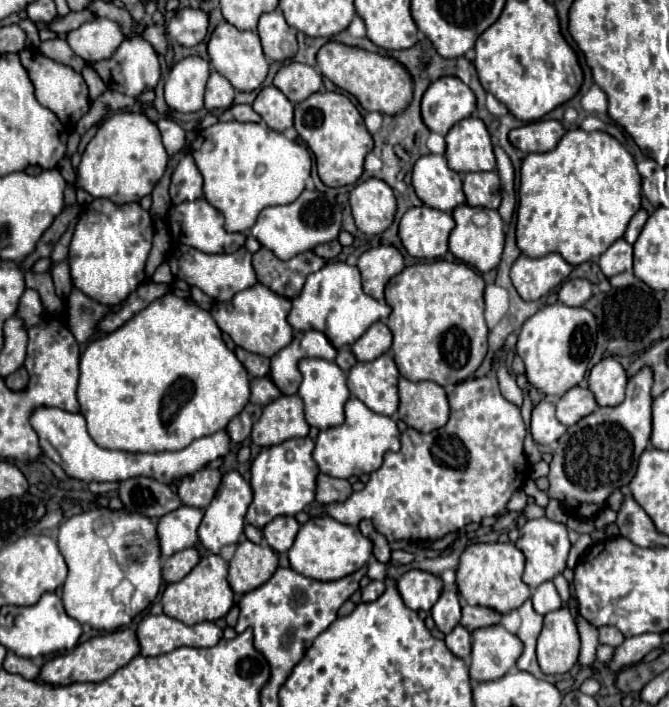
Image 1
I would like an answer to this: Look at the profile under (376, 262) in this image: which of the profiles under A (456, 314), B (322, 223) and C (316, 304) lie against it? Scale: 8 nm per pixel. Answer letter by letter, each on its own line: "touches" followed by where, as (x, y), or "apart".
A: touches (388, 282)
B: apart
C: touches (362, 286)

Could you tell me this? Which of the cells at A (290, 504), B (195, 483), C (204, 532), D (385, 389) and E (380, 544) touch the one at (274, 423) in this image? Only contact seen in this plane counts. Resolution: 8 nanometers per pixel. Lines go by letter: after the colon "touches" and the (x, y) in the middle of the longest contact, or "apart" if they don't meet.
A: touches (284, 441)
B: apart
C: apart
D: apart
E: apart

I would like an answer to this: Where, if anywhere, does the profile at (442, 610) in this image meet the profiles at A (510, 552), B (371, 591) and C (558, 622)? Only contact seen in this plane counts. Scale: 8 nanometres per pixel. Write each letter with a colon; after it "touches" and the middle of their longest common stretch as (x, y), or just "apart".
A: touches (459, 595)
B: apart
C: apart

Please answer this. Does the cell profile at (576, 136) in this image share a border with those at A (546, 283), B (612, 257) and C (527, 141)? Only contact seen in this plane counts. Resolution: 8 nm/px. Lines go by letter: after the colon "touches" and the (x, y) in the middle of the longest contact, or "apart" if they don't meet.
A: touches (550, 253)
B: touches (608, 247)
C: touches (546, 151)

